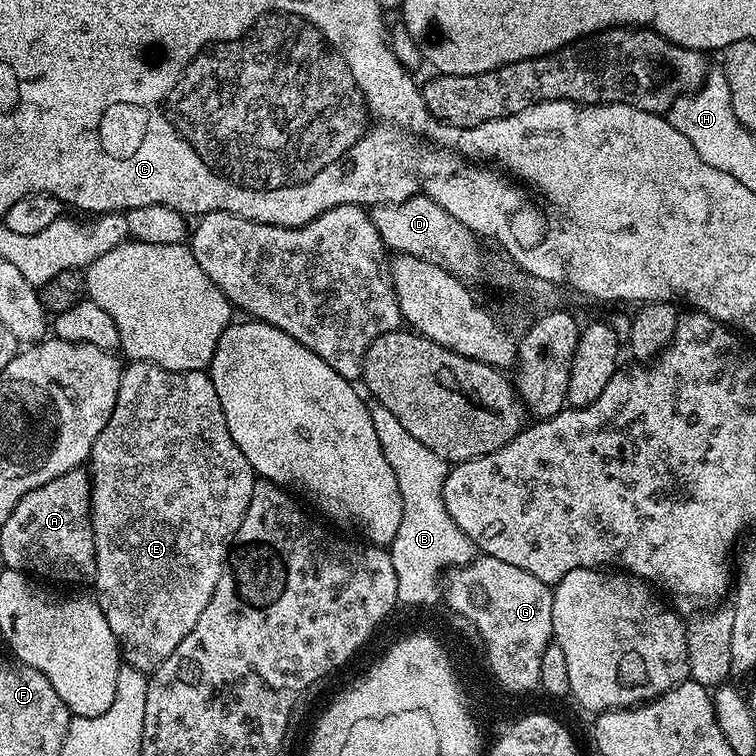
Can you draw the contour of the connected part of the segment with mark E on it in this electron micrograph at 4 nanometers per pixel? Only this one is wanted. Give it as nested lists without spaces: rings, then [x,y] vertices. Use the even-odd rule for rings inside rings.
[[[145,360],[131,361],[121,371],[114,414],[110,414],[110,422],[102,426],[102,434],[98,434],[94,442],[91,464],[92,529],[96,550],[94,596],[102,614],[106,614],[106,622],[110,622],[110,630],[114,630],[114,638],[120,643],[127,667],[151,674],[158,666],[162,666],[162,662],[166,662],[166,658],[170,658],[170,654],[174,654],[174,650],[178,650],[178,642],[182,642],[182,638],[186,638],[186,634],[194,630],[198,618],[202,618],[202,610],[206,610],[206,602],[214,598],[214,588],[218,586],[218,578],[222,578],[224,566],[228,562],[228,549],[232,547],[232,540],[238,534],[238,526],[242,526],[242,518],[246,518],[246,508],[250,506],[250,498],[254,494],[258,477],[252,471],[246,454],[242,454],[234,438],[230,438],[230,426],[226,426],[226,414],[222,414],[222,402],[218,402],[218,390],[214,390],[211,375],[207,371],[166,370]]]

